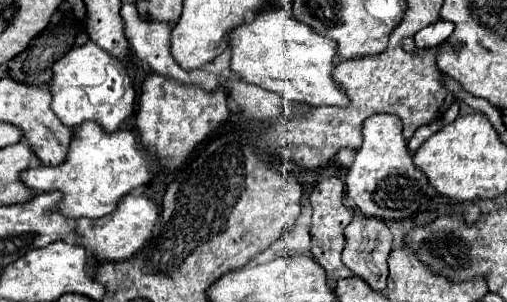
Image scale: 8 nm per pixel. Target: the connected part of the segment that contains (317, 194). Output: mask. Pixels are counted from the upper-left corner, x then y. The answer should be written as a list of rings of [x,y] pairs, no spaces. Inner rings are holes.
[[[326,177],[314,185],[310,195],[312,201],[312,255],[314,259],[326,269],[328,279],[336,281],[342,277],[352,277],[354,273],[342,263],[342,249],[344,249],[344,227],[352,219],[352,211],[344,205],[344,183],[338,177]]]

